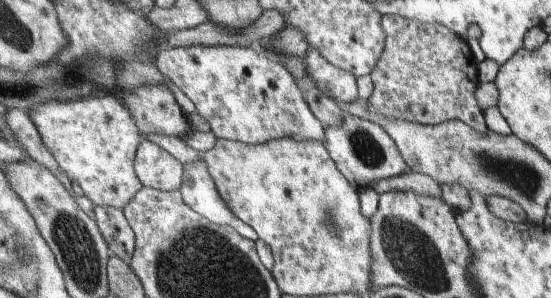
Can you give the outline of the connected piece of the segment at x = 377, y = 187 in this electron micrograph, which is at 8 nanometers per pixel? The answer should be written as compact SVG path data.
M406 171L396 176L389 176L386 179L378 179L370 183L368 188L373 189L376 195L391 191L414 191L418 195L428 195L428 197L442 197L440 184L431 177L424 174L417 174Z

